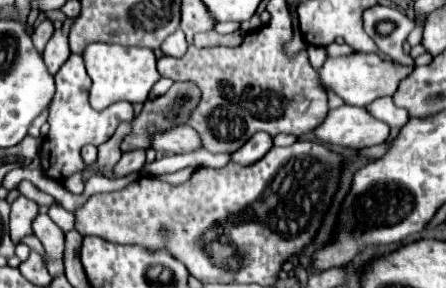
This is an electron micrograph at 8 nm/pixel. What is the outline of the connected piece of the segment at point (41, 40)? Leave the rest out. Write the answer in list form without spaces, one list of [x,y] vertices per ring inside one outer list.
[[[50,19],[42,21],[42,23],[34,29],[34,33],[32,33],[32,41],[34,41],[34,47],[38,47],[40,55],[42,55],[44,47],[46,47],[48,39],[52,37],[52,33],[54,33],[54,27],[52,27],[52,21],[50,21]]]

